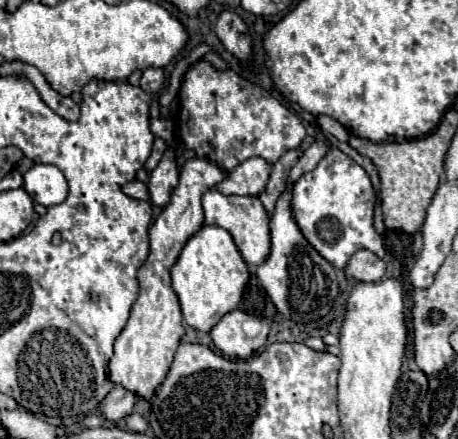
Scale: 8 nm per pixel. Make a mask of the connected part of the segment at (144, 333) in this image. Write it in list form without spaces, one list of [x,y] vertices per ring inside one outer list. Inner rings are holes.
[[[210,157],[188,159],[180,171],[180,183],[174,189],[170,203],[164,207],[164,211],[156,217],[156,221],[150,227],[150,255],[146,263],[138,269],[140,293],[130,309],[130,319],[124,331],[118,335],[114,343],[114,357],[108,365],[110,379],[114,383],[128,385],[128,389],[140,389],[140,393],[144,393],[144,397],[148,399],[152,397],[152,393],[156,393],[158,385],[168,375],[176,349],[182,341],[180,337],[184,337],[186,333],[182,325],[184,319],[180,303],[170,281],[170,269],[176,263],[186,241],[204,225],[200,197],[208,189],[214,189],[224,177],[228,177],[228,173],[222,167],[218,167]]]

